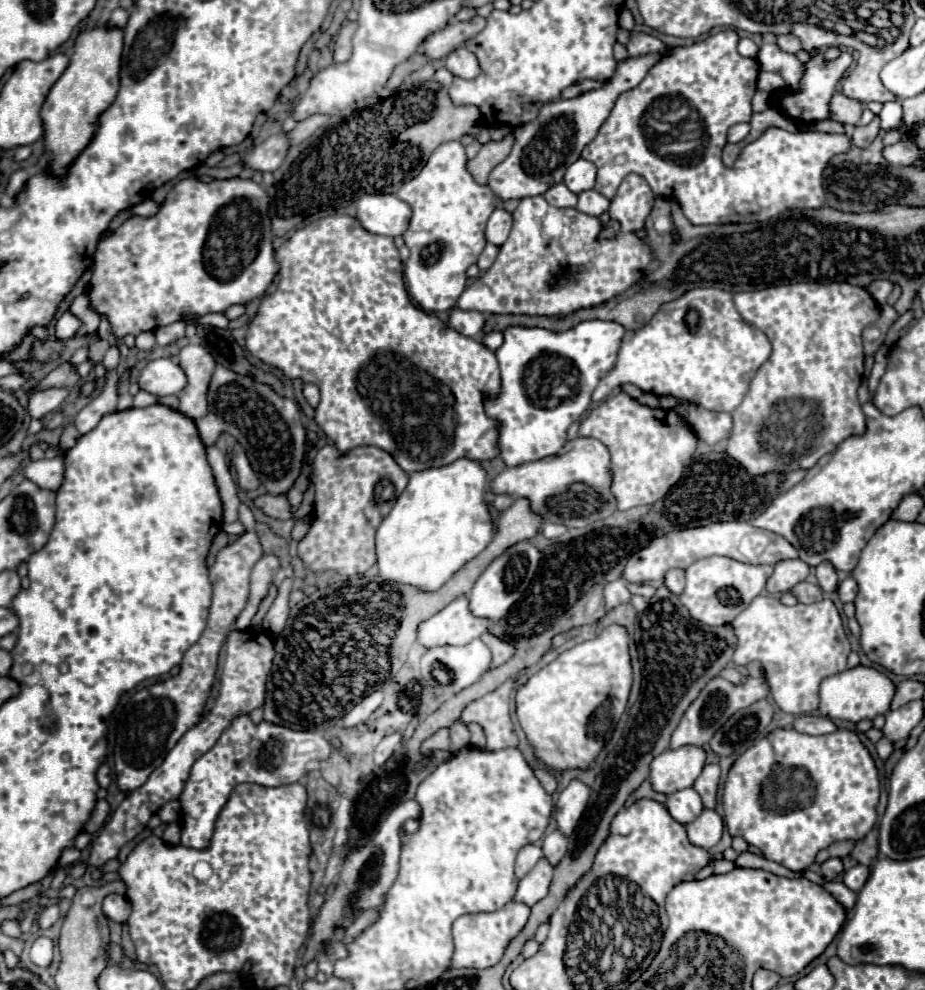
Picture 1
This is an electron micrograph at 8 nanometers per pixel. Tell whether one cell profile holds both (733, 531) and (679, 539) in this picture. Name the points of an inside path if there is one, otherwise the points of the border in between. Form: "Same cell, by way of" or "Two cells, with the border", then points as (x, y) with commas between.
Same cell, by way of (706, 535)

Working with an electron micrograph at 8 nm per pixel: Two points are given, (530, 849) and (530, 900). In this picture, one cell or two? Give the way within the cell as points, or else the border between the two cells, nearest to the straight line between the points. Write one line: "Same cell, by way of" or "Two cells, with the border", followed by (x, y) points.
Two cells, with the border (518, 879), (524, 878), (535, 867), (535, 864), (537, 864), (537, 862), (539, 862), (539, 860), (544, 857)

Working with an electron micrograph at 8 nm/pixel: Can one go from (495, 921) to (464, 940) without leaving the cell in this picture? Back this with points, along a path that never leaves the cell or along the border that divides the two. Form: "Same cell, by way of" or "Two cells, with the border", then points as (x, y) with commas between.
Same cell, by way of (488, 935)

